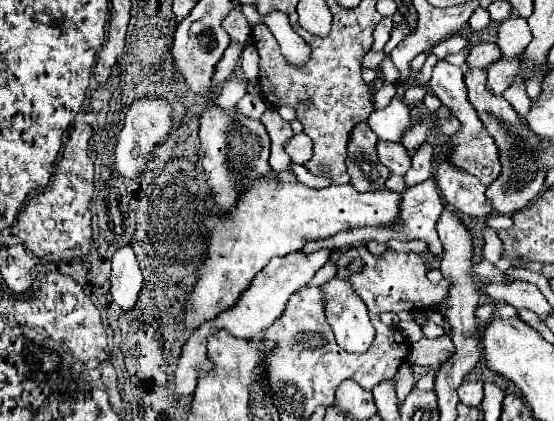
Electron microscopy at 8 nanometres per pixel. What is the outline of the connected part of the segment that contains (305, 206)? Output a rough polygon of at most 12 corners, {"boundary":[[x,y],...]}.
{"boundary":[[246,188],[210,248],[186,326],[228,310],[272,256],[396,224],[400,194]]}

